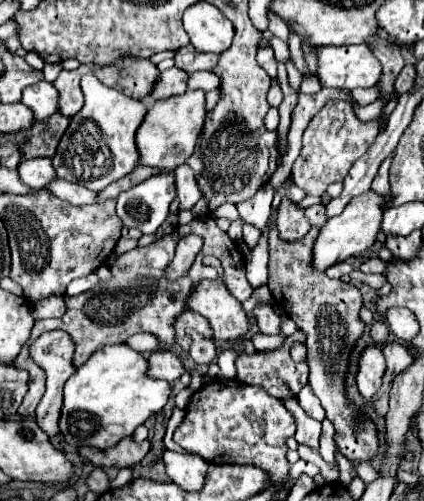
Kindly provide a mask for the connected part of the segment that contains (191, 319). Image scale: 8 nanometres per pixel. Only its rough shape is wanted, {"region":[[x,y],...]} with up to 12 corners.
{"region":[[180,313],[174,321],[176,343],[188,351],[190,333],[210,337],[200,313]]}

